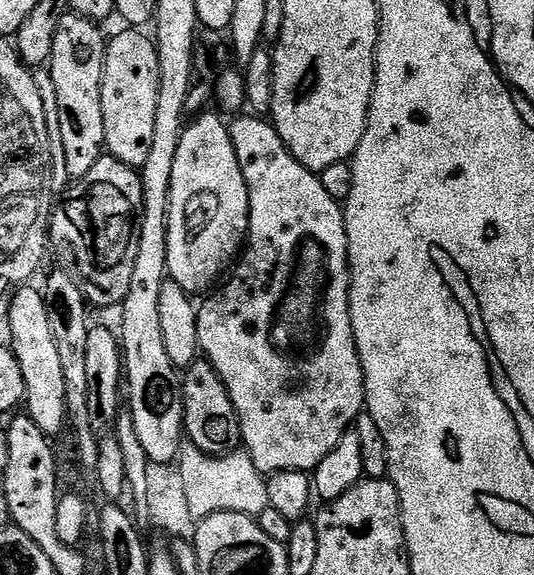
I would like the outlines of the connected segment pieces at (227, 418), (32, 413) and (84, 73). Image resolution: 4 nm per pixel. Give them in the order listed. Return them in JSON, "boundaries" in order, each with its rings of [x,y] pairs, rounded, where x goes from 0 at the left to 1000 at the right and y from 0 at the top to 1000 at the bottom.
{"boundaries":[[[[369,623],[354,640],[343,642],[337,671],[345,687],[345,750],[350,763],[378,781],[388,793],[419,793],[425,786],[444,784],[451,777],[449,729],[438,713],[438,699],[431,699],[431,685],[391,626]]],[[[47,497],[30,503],[22,530],[15,534],[11,562],[22,583],[19,603],[30,614],[34,637],[41,637],[41,657],[49,657],[45,703],[49,720],[94,762],[105,762],[122,748],[127,732],[124,703],[124,659],[116,647],[114,619],[94,567],[94,550],[82,523],[82,508],[71,499]]],[[[124,24],[116,31],[116,38],[109,45],[109,59],[101,59],[101,87],[97,89],[97,103],[94,106],[94,123],[101,136],[101,158],[109,163],[109,219],[116,226],[116,254],[120,268],[116,283],[127,297],[129,315],[146,317],[154,310],[161,310],[161,303],[169,303],[169,296],[176,290],[176,282],[184,282],[187,273],[197,270],[199,259],[195,242],[199,240],[199,212],[191,212],[191,150],[195,148],[195,103],[199,101],[199,63],[187,57],[189,43],[182,37],[167,35],[165,30],[148,24]]]]}

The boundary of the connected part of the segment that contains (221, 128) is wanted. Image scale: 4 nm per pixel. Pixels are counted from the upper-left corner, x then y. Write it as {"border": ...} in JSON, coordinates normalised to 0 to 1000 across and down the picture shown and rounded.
{"border":[[[376,195],[346,221],[333,247],[333,270],[326,275],[326,303],[318,310],[315,478],[354,511],[388,510],[399,499],[395,494],[421,478],[419,464],[451,443],[464,416],[464,332],[453,310],[453,289],[446,289],[446,268],[438,268],[434,231],[423,209],[419,216],[421,203],[403,202],[399,195]]]}

